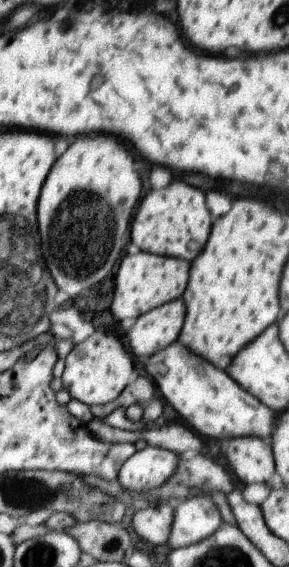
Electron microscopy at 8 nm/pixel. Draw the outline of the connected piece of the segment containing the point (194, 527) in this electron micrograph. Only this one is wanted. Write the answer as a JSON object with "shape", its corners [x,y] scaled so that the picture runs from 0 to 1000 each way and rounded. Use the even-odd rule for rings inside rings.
{"shape":[[[637,878],[609,885],[602,921],[574,959],[609,968],[696,958],[740,944],[768,924],[758,899],[727,880]]]}

